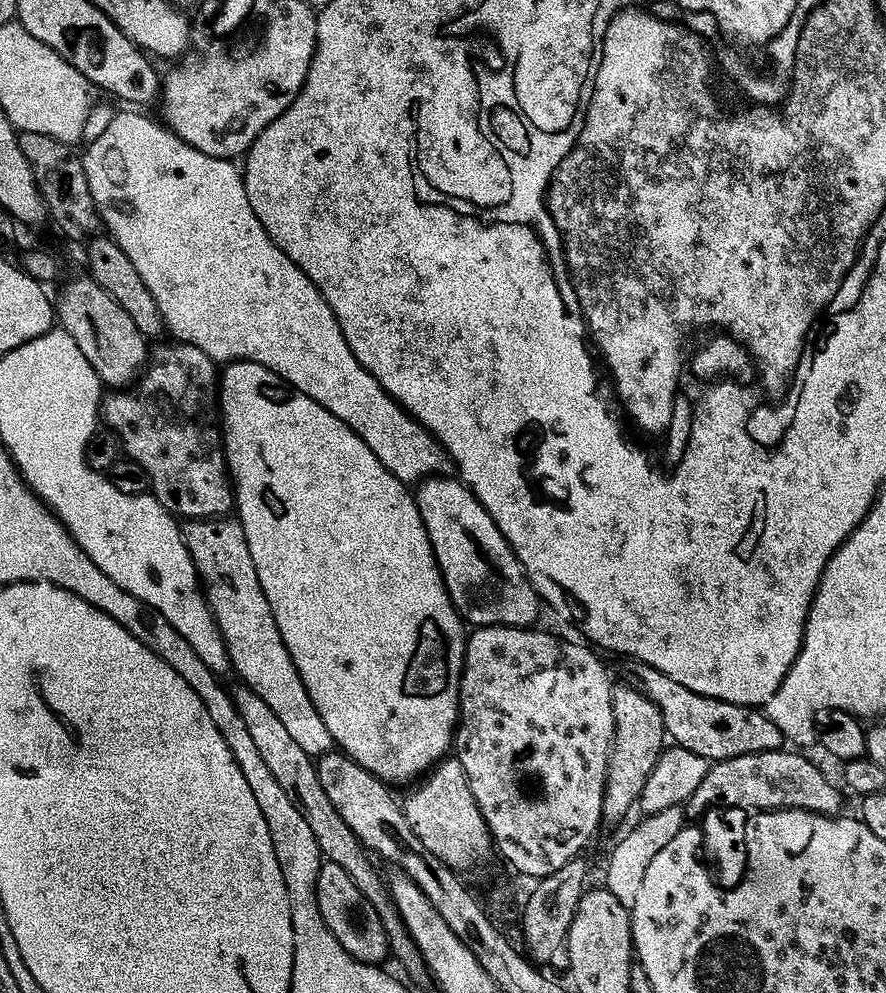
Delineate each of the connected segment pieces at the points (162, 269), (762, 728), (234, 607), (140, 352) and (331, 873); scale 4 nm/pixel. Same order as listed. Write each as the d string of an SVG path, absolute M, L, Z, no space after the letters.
M124 111L128 112L120 112L117 116L110 117L108 125L93 138L92 145L82 152L84 173L86 182L90 186L90 198L94 198L96 203L96 213L99 214L103 227L105 229L108 227L107 235L115 240L118 246L122 246L126 258L130 258L130 262L134 262L134 270L138 270L138 274L142 274L142 282L146 282L146 290L150 290L150 294L162 314L167 331L169 333L172 331L179 343L198 346L198 350L202 350L202 354L206 354L217 362L256 360L259 364L265 364L269 370L277 372L283 380L287 380L292 387L308 397L314 398L320 405L326 406L336 417L342 418L374 450L379 461L404 483L410 484L425 476L447 473L451 469L452 463L446 451L432 436L432 433L409 415L385 391L377 379L358 362L346 342L336 315L330 310L326 298L322 298L320 288L314 286L314 282L310 282L310 278L306 274L302 274L298 265L290 258L286 258L286 254L272 241L270 234L266 234L262 222L258 222L254 210L250 210L250 198L246 198L241 169L233 161L214 158L210 154L202 154L202 150L194 150L194 146L182 142L182 138L178 138L168 128L165 128L163 123L143 116L140 113L143 111Z
M624 658L619 662L621 663L619 679L634 690L640 691L661 711L665 733L677 745L701 755L709 762L738 758L742 754L774 752L785 743L784 735L778 730L778 726L774 726L774 722L770 722L770 718L759 707L731 704L725 700L715 700L709 696L694 694L694 690L686 690L686 686L682 686L682 682L674 682L674 678L666 678L666 674L662 674L662 670L654 670L654 666L644 664L641 660Z
M239 519L188 520L182 531L234 672L236 668L240 680L274 710L275 716L308 756L317 758L333 751L330 730L326 728L326 722L322 722L322 714L314 710L314 702L310 702L306 686L302 686L302 678L282 642L282 634L278 634L270 602L266 602L266 594L262 594Z
M83 275L74 277L61 290L60 301L57 299L54 304L55 319L58 321L59 327L68 332L70 338L74 338L74 342L78 342L78 350L82 350L86 362L90 362L90 366L94 366L101 385L112 390L123 389L141 375L150 356L149 341L138 330L138 326L134 326L134 318L130 318L130 314L126 310L122 310L122 306L118 306L118 302L114 302L114 298L110 298L110 294L106 294L106 290L102 290L102 286L98 286L98 282L94 282L91 275Z
M329 860L321 863L316 883L318 910L322 914L326 926L330 926L334 938L338 938L338 942L342 942L342 950L349 952L355 960L379 965L384 962L380 960L389 959L390 956L386 930L383 926L378 926L378 924L382 924L382 918L378 918L376 911L370 910L370 906L364 906L364 922L358 922L358 916L356 916L358 910L350 908L350 906L358 900L356 892L362 894L362 890L358 890L358 886L350 886L346 882L349 878L350 874L346 874L346 870L342 870L342 866Z

